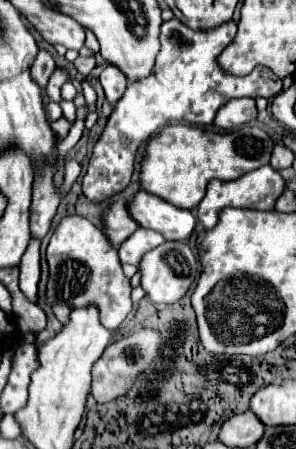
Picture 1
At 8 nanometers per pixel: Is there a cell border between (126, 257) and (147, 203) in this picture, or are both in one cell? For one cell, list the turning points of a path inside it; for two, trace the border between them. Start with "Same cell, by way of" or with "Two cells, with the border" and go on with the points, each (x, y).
Two cells, with the border (138, 227), (148, 228), (149, 230), (160, 232), (166, 238), (166, 241)

